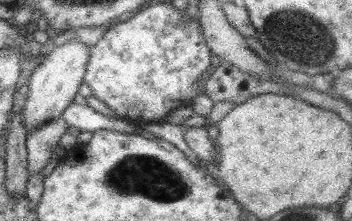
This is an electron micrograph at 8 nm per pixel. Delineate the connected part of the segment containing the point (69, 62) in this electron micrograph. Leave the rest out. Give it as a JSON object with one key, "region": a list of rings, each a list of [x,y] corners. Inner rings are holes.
{"region":[[[70,39],[64,45],[56,46],[47,54],[46,59],[34,69],[28,79],[28,93],[22,116],[27,134],[38,127],[62,115],[62,112],[74,101],[78,87],[82,85],[89,63],[90,46],[78,39]]]}

